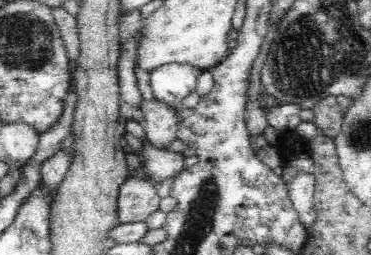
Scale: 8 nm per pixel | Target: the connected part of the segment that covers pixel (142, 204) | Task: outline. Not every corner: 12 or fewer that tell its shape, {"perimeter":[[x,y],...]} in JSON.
{"perimeter":[[128,177],[119,186],[117,220],[144,222],[159,210],[154,183]]}

